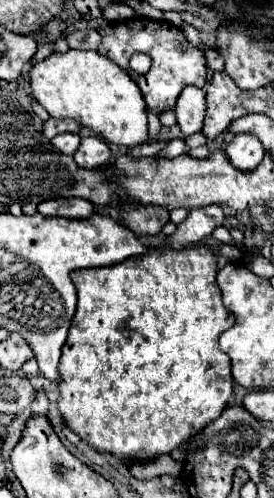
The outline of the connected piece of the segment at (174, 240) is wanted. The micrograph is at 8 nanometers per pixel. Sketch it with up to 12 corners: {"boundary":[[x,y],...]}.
{"boundary":[[222,206],[192,210],[166,246],[184,248],[224,224]]}

